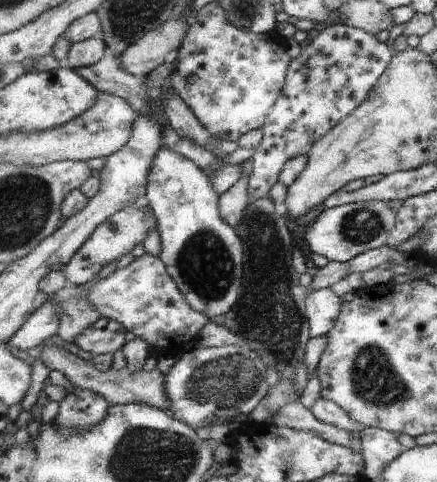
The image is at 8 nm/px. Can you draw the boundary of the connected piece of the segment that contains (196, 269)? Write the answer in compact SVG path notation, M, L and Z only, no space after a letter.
M165 146L157 154L145 202L149 204L151 212L156 216L156 222L159 223L158 232L163 243L163 252L159 256L188 304L209 319L227 315L236 306L244 283L243 240L220 214L219 201L220 196L212 188L211 178L195 162Z

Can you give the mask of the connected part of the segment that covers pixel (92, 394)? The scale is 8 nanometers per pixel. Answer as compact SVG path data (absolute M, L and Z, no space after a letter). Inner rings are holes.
M75 387L61 400L59 416L54 422L68 430L83 430L103 422L109 412L109 405L101 394L91 389Z

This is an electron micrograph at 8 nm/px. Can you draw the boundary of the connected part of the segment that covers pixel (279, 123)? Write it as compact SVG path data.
M340 23L329 25L310 42L303 54L293 60L293 66L289 66L284 93L262 129L264 138L251 158L254 170L249 195L268 197L273 186L280 182L288 161L309 155L321 138L368 101L394 57L393 50L374 35Z

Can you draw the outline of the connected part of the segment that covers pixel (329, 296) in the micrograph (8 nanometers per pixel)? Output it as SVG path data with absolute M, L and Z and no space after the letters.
M329 287L308 294L306 313L312 338L321 338L331 333L341 315L343 300Z

